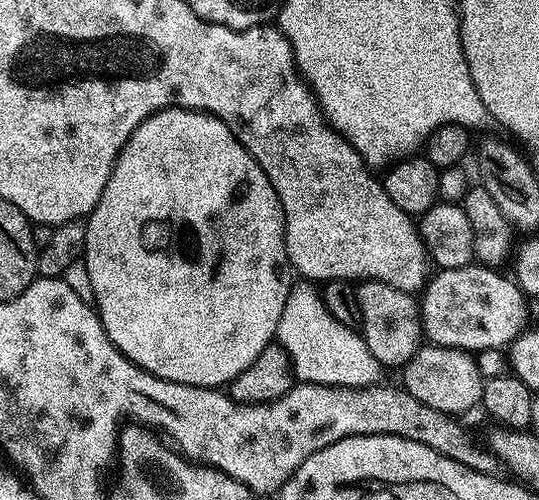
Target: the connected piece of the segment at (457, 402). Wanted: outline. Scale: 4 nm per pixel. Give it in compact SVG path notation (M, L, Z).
M436 343L420 346L417 353L401 369L401 386L404 391L409 392L417 401L429 405L429 409L437 409L440 416L455 415L451 417L461 417L466 411L471 411L474 407L478 408L483 402L483 380L482 373L477 369L475 355L470 351L462 351L456 347L442 347Z

